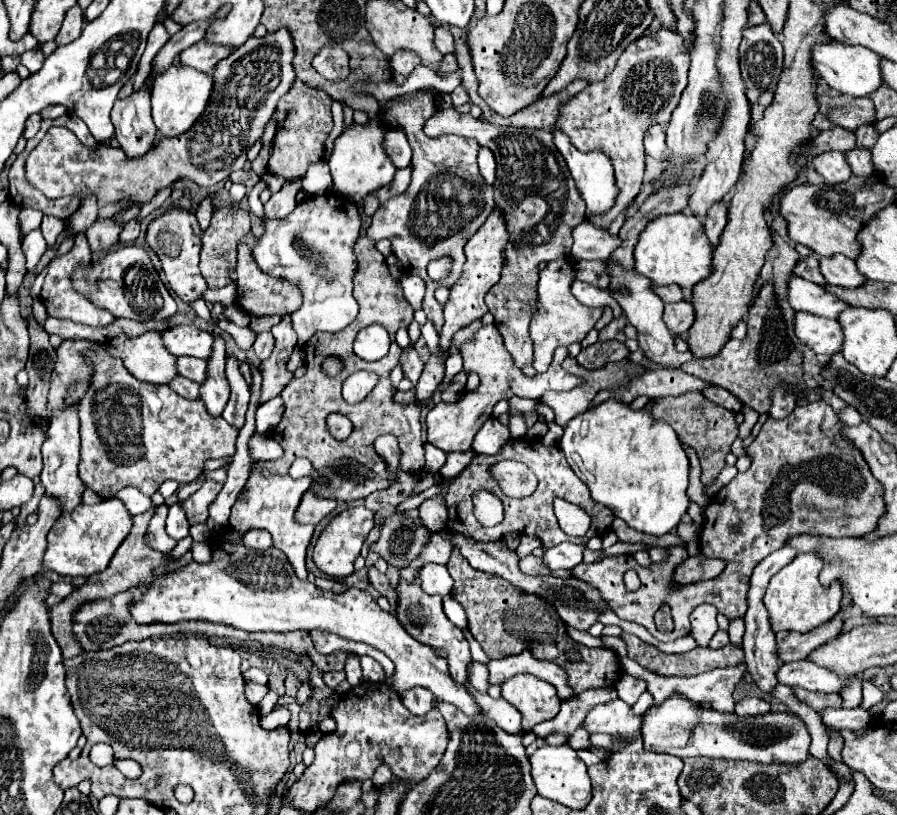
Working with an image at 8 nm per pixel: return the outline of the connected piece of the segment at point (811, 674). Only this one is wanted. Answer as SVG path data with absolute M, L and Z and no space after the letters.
M800 660L792 664L782 664L776 670L778 684L786 684L792 688L806 688L806 690L818 690L818 692L840 692L842 686L848 682L848 678L838 676L826 668L816 666L810 660Z

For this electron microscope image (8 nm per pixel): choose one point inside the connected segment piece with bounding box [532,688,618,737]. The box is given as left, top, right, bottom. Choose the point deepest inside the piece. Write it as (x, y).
(573, 711)

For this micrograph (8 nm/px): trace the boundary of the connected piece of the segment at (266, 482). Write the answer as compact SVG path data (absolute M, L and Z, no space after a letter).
M254 470L250 480L248 480L248 494L244 494L244 500L238 500L232 506L232 514L230 514L230 526L238 532L246 532L250 528L264 528L272 534L274 538L274 548L282 550L288 554L290 564L294 566L294 572L298 578L306 578L308 568L306 568L306 548L310 544L314 526L304 526L298 524L294 520L294 512L300 504L302 494L310 488L310 478L300 478L300 480L292 480L290 476L276 476L276 474L268 474L268 472L260 472Z

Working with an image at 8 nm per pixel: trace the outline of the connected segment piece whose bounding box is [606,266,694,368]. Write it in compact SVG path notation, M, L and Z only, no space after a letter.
M612 266L612 268L606 268L610 278L612 278L612 296L614 300L620 304L620 308L624 310L624 316L628 318L630 324L634 324L638 328L638 344L640 344L640 350L652 358L654 362L658 364L664 364L668 368L678 368L682 362L688 362L692 360L692 352L676 352L674 348L674 338L670 334L670 330L666 328L664 320L662 320L662 308L664 308L664 302L650 290L652 282L644 276L640 276L636 270L622 270L620 266Z

